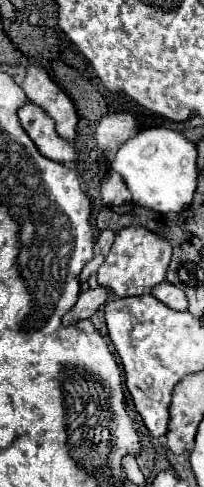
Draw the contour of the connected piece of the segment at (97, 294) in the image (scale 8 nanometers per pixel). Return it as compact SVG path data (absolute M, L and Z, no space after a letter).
M97 287L97 289L87 289L87 291L81 291L79 295L79 301L75 303L75 307L65 313L63 317L63 325L73 325L81 319L89 319L97 313L97 309L109 299L109 291L105 287Z

